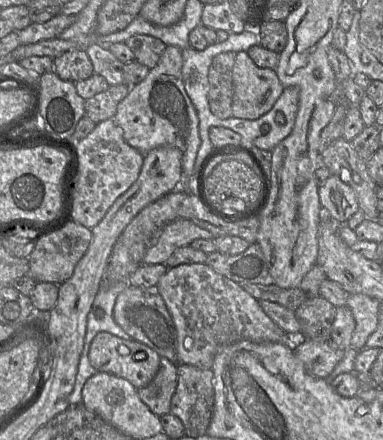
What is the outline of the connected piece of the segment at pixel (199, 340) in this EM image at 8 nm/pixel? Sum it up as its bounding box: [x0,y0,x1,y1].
[156,263,298,370]

